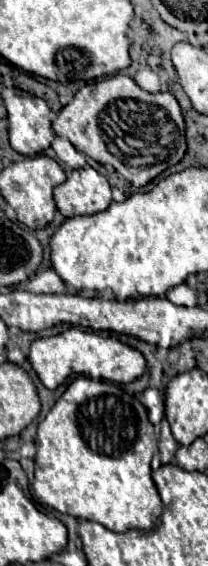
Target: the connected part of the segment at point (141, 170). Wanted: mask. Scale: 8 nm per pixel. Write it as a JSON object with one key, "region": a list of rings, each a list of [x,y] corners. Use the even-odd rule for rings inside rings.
{"region":[[[124,74],[105,77],[80,88],[74,94],[74,100],[58,112],[52,128],[56,136],[68,138],[76,150],[92,160],[112,166],[136,188],[178,164],[186,152],[184,120],[176,98],[170,92],[144,92]]]}

